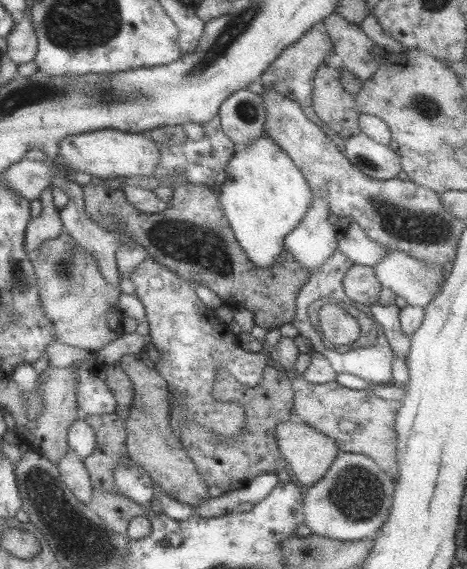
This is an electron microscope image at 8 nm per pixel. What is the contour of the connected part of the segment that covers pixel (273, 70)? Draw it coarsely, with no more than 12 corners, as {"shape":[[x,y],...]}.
{"shape":[[321,26],[284,48],[260,77],[264,89],[296,102],[333,145],[346,140],[312,109],[309,68],[334,50]]}

